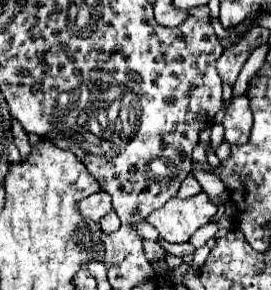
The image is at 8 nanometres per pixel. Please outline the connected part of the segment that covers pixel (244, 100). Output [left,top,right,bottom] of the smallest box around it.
[222,94,252,144]

